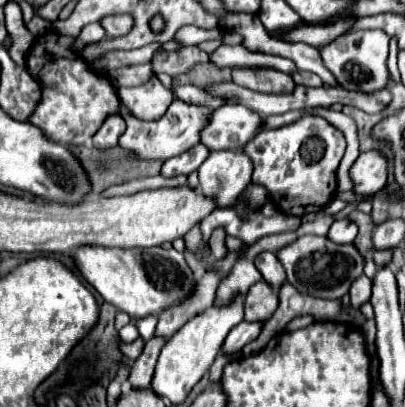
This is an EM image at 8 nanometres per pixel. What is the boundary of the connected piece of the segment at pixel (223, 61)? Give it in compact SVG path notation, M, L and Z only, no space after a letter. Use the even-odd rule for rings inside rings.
M219 46L209 60L213 60L219 66L267 66L267 68L277 68L281 72L293 74L297 72L295 62L281 58L281 56L273 56L273 54L263 54L263 52L251 52L245 46Z

